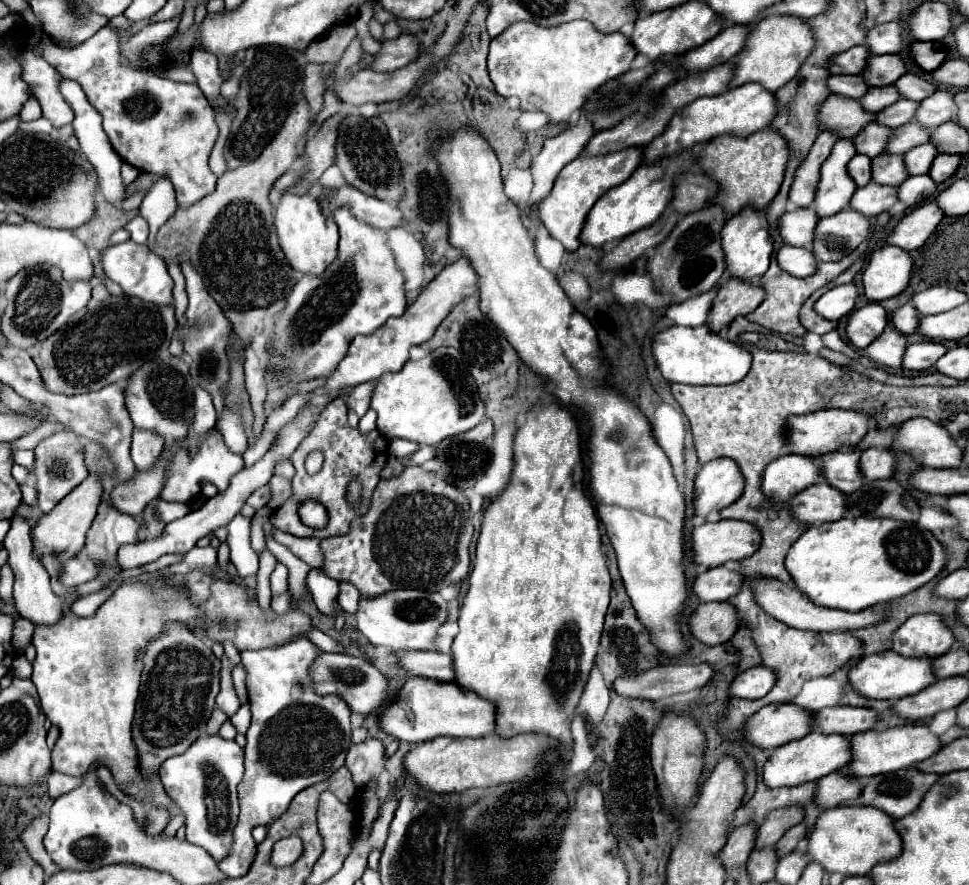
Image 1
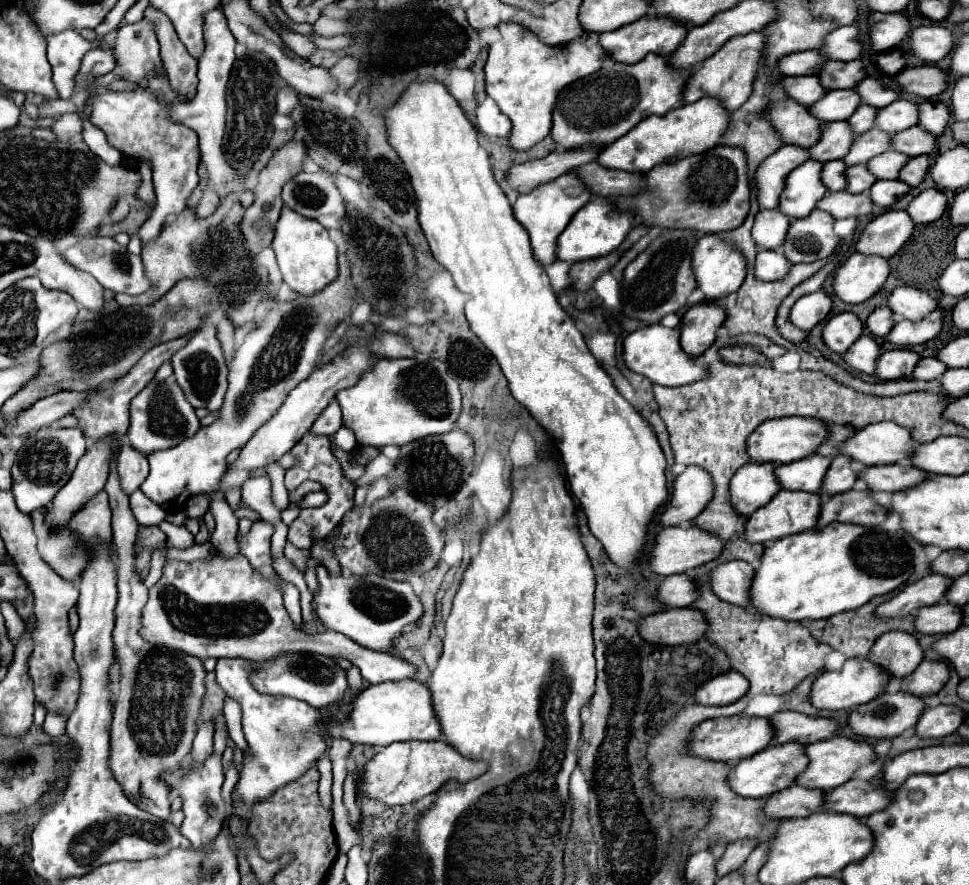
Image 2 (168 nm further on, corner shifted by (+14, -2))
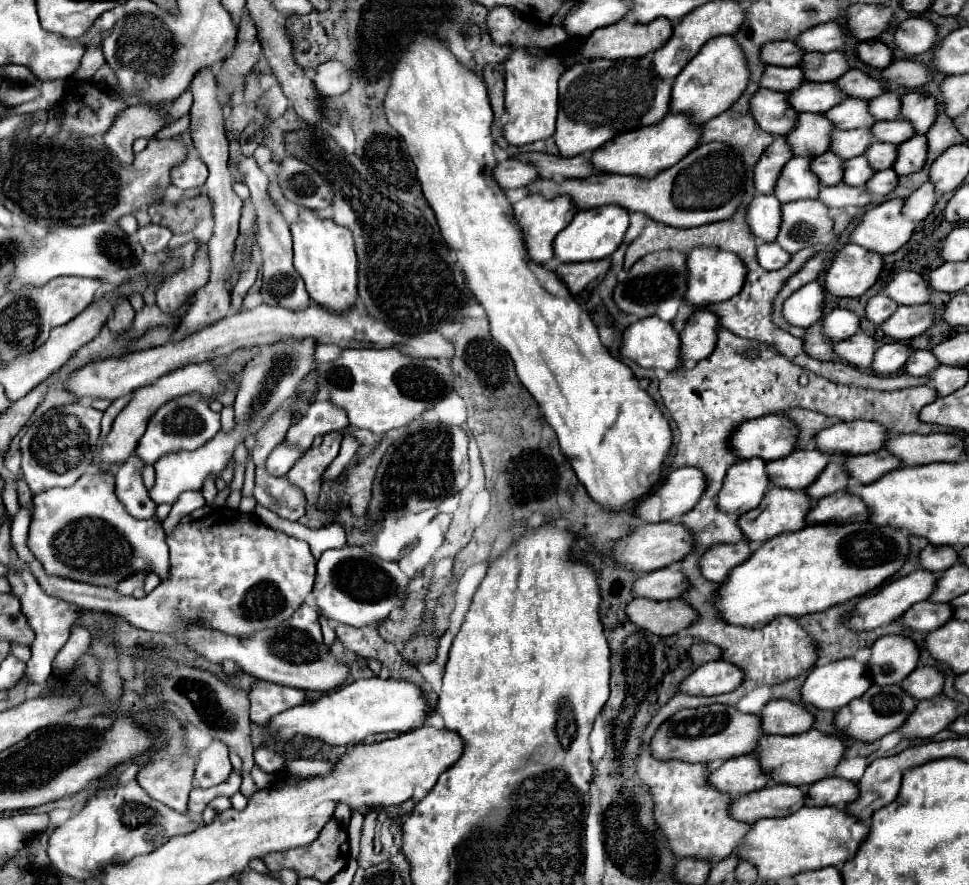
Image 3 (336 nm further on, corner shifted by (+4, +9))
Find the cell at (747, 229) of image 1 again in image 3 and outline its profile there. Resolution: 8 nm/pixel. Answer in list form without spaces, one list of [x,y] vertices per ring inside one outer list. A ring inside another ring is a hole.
[[[694,248],[686,258],[686,268],[688,268],[686,294],[682,296],[682,300],[690,306],[696,306],[696,308],[704,308],[708,304],[730,300],[744,286],[746,268],[742,266],[742,260],[736,254],[730,254],[726,250]]]

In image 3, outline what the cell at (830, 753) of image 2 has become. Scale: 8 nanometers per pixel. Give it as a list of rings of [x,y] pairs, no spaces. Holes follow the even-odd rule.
[[[812,728],[802,734],[778,736],[778,738],[762,734],[758,738],[758,744],[752,754],[758,758],[762,772],[768,774],[768,778],[774,784],[792,784],[792,786],[802,788],[802,786],[810,786],[812,782],[818,782],[826,776],[832,776],[836,764],[844,756],[844,744],[840,738],[826,736],[826,734]]]

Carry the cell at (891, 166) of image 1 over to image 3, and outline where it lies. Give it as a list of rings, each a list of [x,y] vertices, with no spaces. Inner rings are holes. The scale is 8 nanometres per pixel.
[[[864,156],[850,158],[844,162],[844,180],[848,186],[864,186],[874,176],[874,170],[868,166]]]

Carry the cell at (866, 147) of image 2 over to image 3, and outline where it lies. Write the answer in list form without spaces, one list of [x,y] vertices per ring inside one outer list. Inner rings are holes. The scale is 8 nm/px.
[[[856,128],[856,130],[834,130],[830,138],[830,152],[838,154],[838,158],[848,160],[856,158],[866,152],[866,148],[874,142],[872,132],[868,128]]]

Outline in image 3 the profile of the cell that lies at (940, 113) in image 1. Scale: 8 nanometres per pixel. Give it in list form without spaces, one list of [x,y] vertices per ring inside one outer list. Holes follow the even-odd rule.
[[[884,92],[878,98],[870,100],[870,114],[874,120],[894,120],[900,116],[900,94]]]

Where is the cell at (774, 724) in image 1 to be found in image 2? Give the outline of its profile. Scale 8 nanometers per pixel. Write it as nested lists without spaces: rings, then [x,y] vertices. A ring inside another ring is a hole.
[[[732,715],[732,717],[718,717],[700,723],[692,733],[690,753],[702,759],[714,761],[734,761],[746,759],[754,753],[760,753],[764,747],[772,743],[772,725],[768,725],[766,717],[748,717],[748,715]]]

